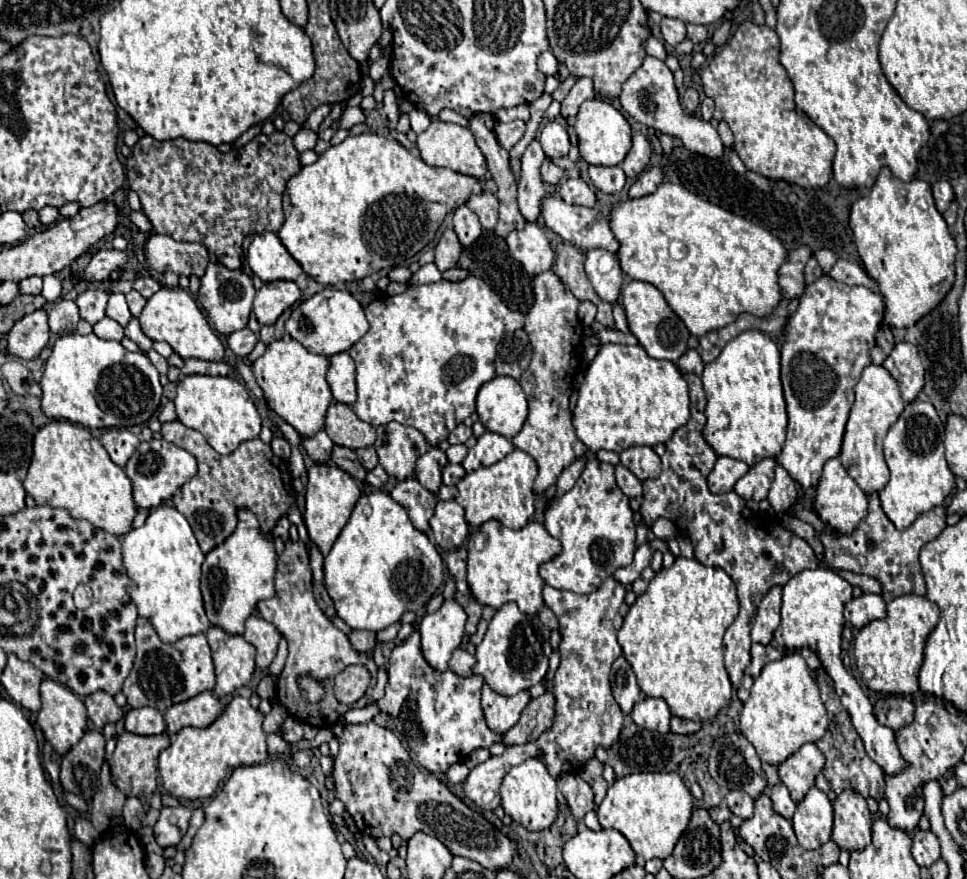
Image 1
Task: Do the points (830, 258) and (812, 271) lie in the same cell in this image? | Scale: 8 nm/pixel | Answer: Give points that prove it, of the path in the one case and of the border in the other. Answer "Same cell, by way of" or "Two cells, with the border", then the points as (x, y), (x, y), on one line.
Two cells, with the border (812, 255), (818, 260), (818, 263), (820, 264), (820, 267), (822, 268), (822, 271), (825, 274)

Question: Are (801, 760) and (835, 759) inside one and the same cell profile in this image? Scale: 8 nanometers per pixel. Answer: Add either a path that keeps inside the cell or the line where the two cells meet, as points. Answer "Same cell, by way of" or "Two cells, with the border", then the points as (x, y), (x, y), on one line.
Two cells, with the border (815, 743), (816, 747), (820, 749), (820, 751), (824, 754), (824, 757), (826, 758), (824, 770), (816, 777), (815, 786)

